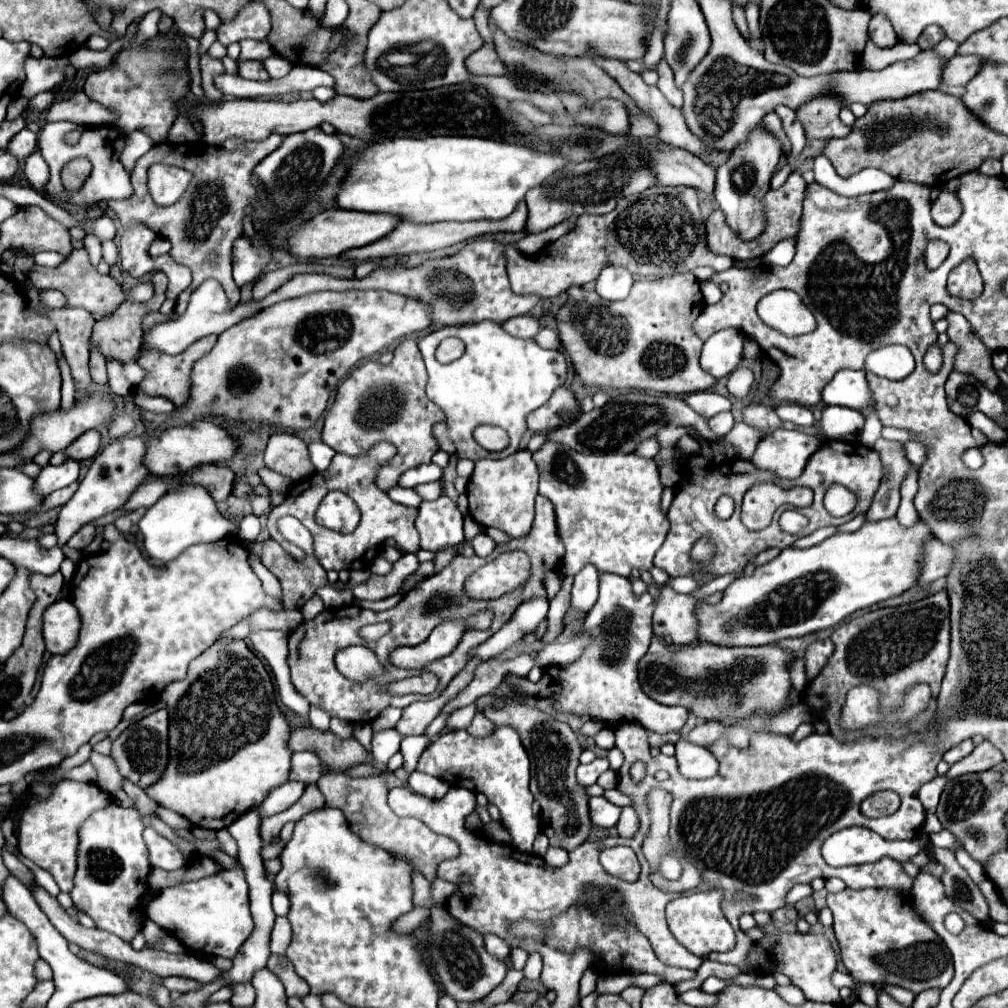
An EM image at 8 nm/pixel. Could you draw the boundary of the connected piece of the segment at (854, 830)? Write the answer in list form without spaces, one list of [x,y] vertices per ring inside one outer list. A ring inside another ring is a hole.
[[[852,826],[852,828],[846,828],[846,830],[840,830],[840,832],[832,834],[822,844],[822,856],[824,856],[826,864],[832,866],[832,868],[842,868],[842,866],[852,866],[852,864],[874,864],[874,862],[880,862],[884,856],[894,858],[898,862],[906,862],[910,856],[914,856],[920,850],[924,850],[926,844],[928,844],[928,836],[926,834],[924,834],[924,838],[916,838],[916,840],[888,842],[888,840],[880,838],[876,832],[872,832],[868,828]]]

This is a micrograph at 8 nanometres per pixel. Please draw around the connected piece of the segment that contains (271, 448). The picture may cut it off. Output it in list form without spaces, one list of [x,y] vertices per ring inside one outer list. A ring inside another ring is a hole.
[[[274,432],[270,436],[264,452],[264,462],[266,468],[280,472],[294,482],[306,480],[312,476],[312,472],[316,472],[308,456],[306,442],[302,442],[302,438],[292,432]]]

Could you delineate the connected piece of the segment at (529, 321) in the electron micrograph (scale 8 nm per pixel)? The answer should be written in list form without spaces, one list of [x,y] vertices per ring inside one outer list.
[[[518,316],[512,320],[506,320],[504,324],[500,324],[502,328],[506,328],[508,334],[516,336],[516,338],[532,338],[536,336],[536,332],[540,330],[538,320],[532,316]]]

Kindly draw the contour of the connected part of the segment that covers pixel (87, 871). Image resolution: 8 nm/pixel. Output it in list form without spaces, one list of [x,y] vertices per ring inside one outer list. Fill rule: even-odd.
[[[110,804],[108,808],[96,810],[80,826],[78,844],[78,866],[74,876],[74,888],[70,892],[74,906],[88,914],[100,930],[112,932],[118,938],[130,942],[140,926],[142,908],[140,898],[148,890],[146,876],[150,872],[148,850],[142,840],[142,822],[138,812]]]

